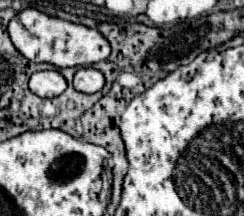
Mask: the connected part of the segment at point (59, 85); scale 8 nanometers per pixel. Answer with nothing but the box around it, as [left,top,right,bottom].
[30,71,66,97]

